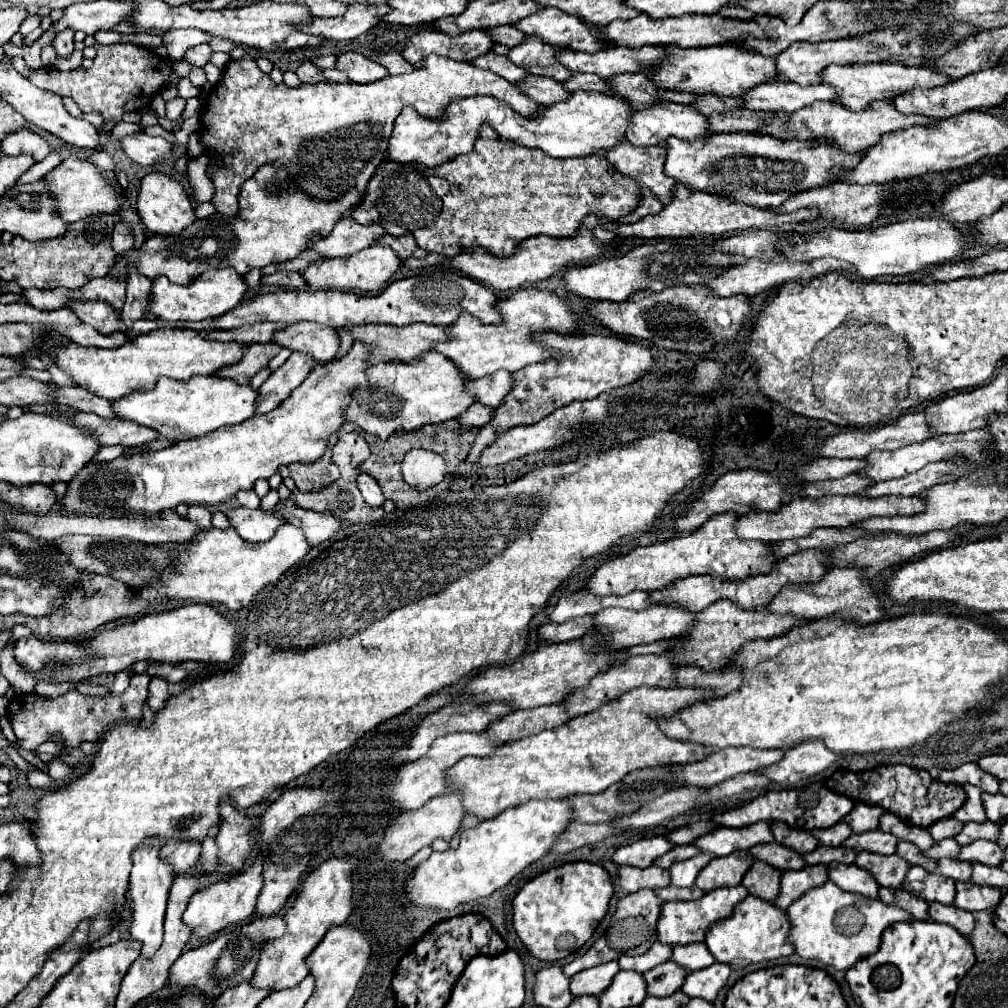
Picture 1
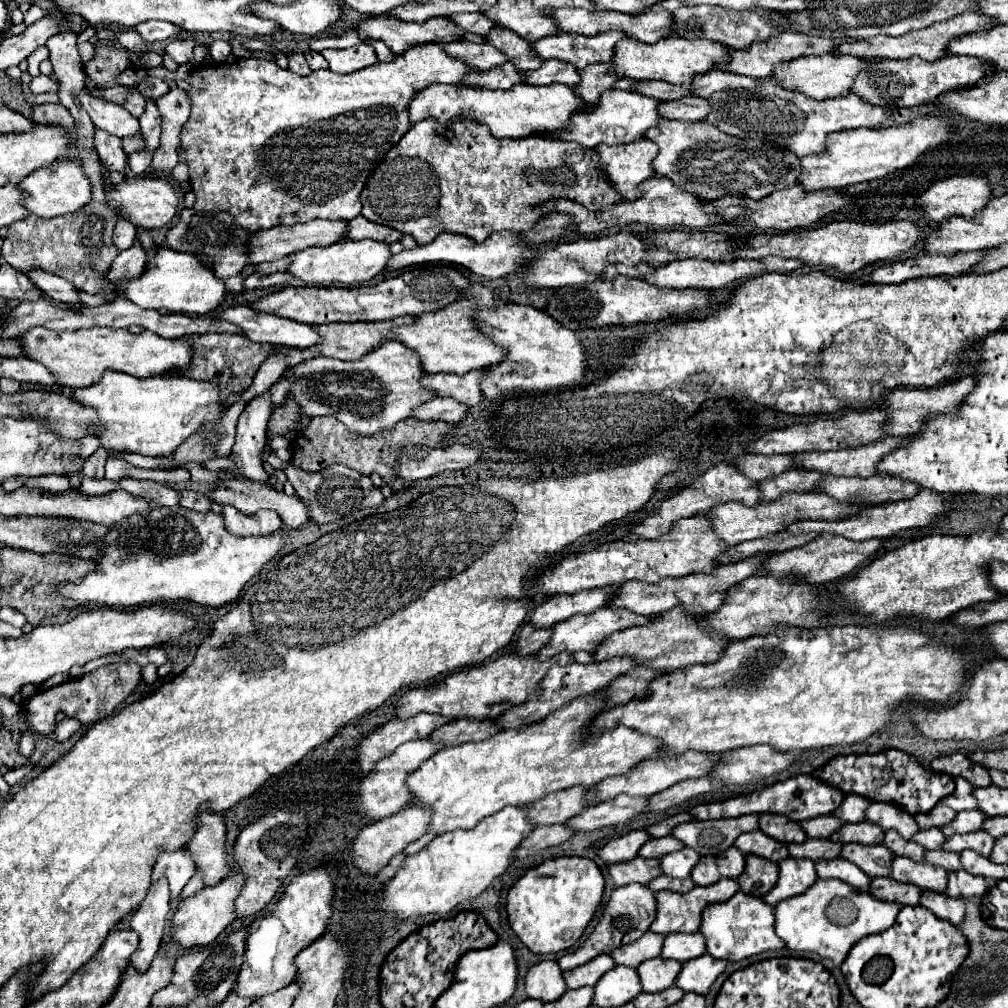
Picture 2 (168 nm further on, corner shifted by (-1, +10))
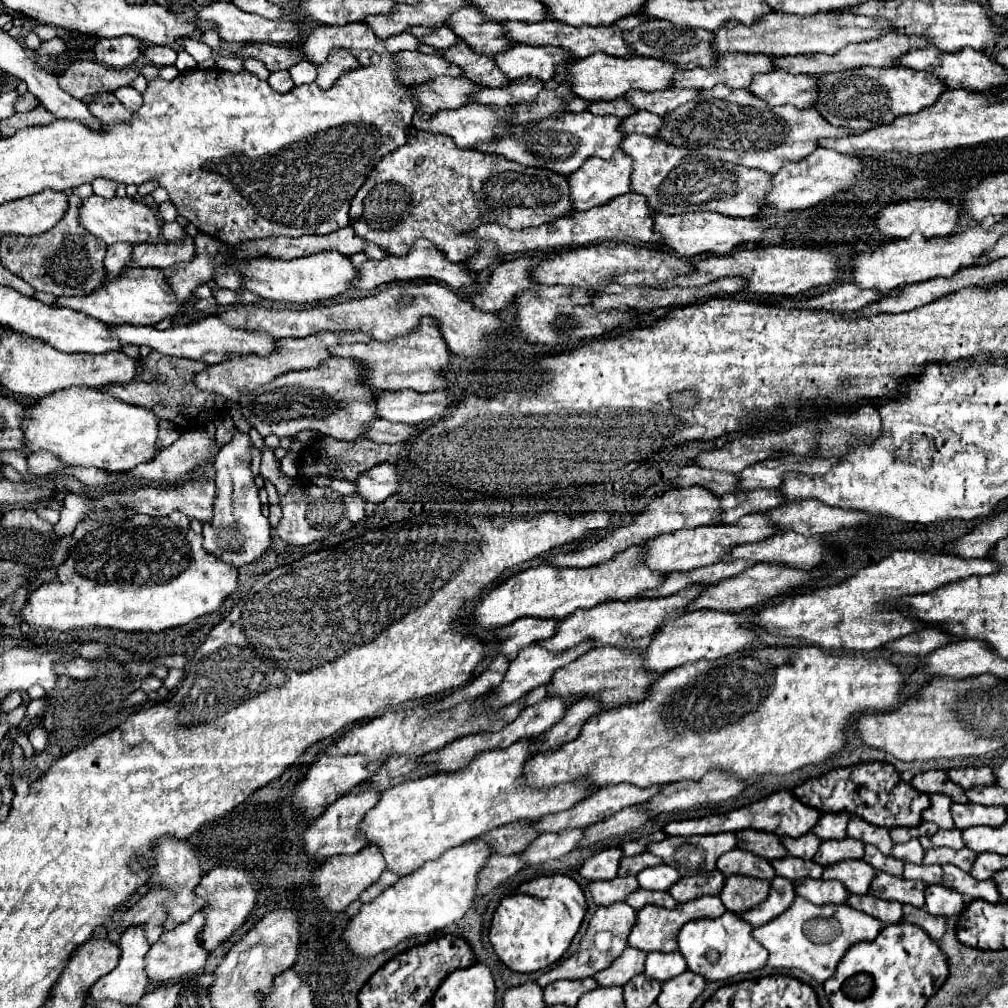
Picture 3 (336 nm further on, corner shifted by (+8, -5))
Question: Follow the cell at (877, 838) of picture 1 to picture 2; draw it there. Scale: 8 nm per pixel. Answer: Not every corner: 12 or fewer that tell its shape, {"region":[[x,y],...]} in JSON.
{"region":[[872,822],[844,824],[832,840],[882,844],[884,830]]}

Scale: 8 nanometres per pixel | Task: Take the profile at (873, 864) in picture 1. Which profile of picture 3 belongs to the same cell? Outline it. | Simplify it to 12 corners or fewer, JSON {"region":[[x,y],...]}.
{"region":[[839,861],[823,879],[837,879],[855,895],[867,895],[875,869],[869,863]]}

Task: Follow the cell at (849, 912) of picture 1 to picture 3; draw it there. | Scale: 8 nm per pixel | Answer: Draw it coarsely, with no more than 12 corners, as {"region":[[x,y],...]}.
{"region":[[797,897],[755,939],[767,965],[825,983],[881,923]]}

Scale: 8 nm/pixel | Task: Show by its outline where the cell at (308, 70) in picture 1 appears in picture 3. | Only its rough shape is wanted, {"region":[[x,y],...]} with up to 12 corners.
{"region":[[275,71],[267,81],[275,91],[295,87],[289,71]]}

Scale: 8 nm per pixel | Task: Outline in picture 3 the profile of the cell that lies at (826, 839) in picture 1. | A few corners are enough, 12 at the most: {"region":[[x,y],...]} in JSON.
{"region":[[815,833],[781,837],[793,857],[813,859],[821,841]]}

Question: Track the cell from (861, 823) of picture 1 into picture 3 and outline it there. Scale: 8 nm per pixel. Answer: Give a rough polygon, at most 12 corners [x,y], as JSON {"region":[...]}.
{"region":[[823,813],[811,829],[821,841],[847,837],[849,817]]}

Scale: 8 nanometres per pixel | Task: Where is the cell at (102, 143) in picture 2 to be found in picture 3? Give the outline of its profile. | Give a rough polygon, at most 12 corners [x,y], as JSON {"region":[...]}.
{"region":[[95,179],[95,195],[113,197],[117,183]]}

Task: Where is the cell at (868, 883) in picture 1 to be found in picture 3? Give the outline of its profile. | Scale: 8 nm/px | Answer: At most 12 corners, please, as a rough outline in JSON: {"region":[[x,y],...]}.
{"region":[[801,879],[795,893],[815,905],[845,903],[843,883]]}

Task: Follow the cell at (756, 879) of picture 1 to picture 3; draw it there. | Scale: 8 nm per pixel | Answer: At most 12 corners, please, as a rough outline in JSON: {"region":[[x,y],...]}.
{"region":[[731,875],[721,901],[745,913],[769,895],[769,881]]}

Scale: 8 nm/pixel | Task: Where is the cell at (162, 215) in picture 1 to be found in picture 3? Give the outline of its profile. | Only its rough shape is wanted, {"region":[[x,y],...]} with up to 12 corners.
{"region":[[91,195],[79,223],[107,245],[153,243],[155,211],[129,197]]}

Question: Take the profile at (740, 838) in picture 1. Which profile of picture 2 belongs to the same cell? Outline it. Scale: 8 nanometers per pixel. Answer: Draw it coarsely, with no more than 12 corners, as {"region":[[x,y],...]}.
{"region":[[758,814],[686,822],[672,830],[700,856],[718,856],[758,828]]}

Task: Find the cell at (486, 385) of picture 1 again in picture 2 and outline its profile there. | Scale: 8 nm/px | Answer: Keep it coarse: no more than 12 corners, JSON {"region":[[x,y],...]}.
{"region":[[482,370],[432,374],[422,386],[466,406],[482,400]]}

